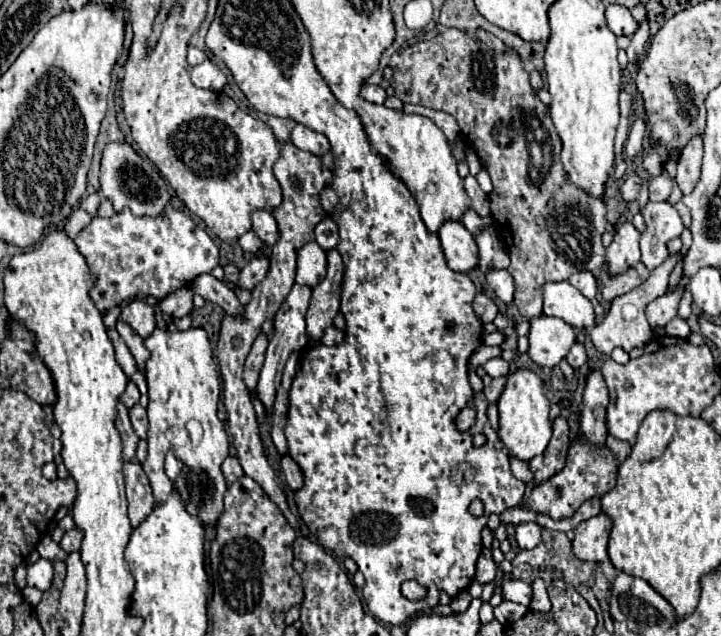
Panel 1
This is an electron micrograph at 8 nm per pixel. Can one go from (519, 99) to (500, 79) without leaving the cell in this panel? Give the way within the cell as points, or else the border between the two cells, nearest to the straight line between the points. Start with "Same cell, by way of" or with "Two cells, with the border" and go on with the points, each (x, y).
Same cell, by way of (514, 89)

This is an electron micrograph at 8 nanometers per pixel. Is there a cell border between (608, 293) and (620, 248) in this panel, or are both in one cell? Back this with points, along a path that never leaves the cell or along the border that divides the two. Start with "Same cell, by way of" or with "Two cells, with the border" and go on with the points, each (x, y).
Two cells, with the border (605, 266), (606, 272), (608, 272), (610, 276), (622, 275), (622, 272), (625, 272), (626, 268), (635, 268)

